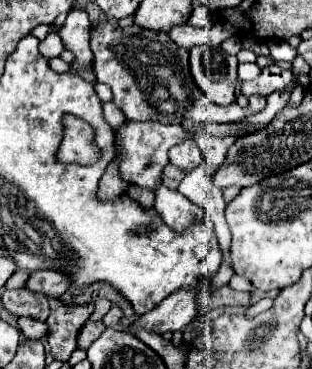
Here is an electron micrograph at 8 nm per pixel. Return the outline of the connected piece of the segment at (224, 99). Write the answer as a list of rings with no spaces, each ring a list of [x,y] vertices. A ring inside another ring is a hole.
[[[193,47],[189,51],[189,67],[193,81],[199,89],[209,97],[215,105],[231,105],[235,101],[235,85],[237,85],[237,57],[225,53],[221,47]]]

